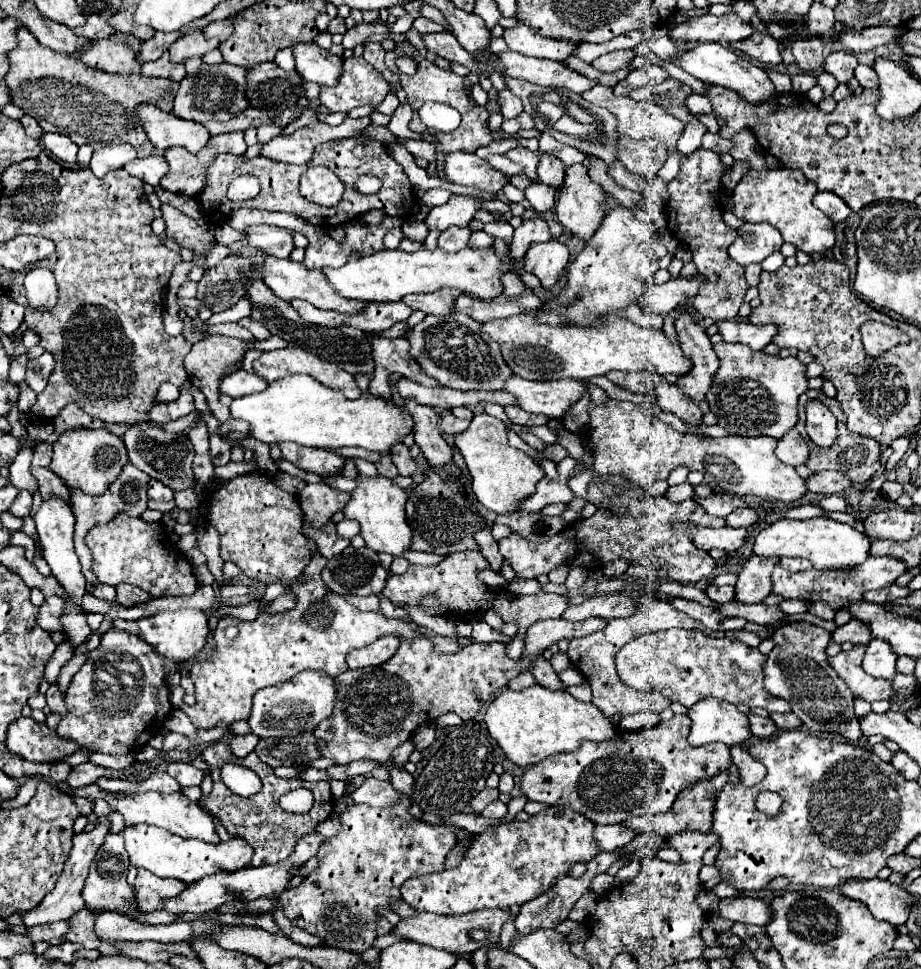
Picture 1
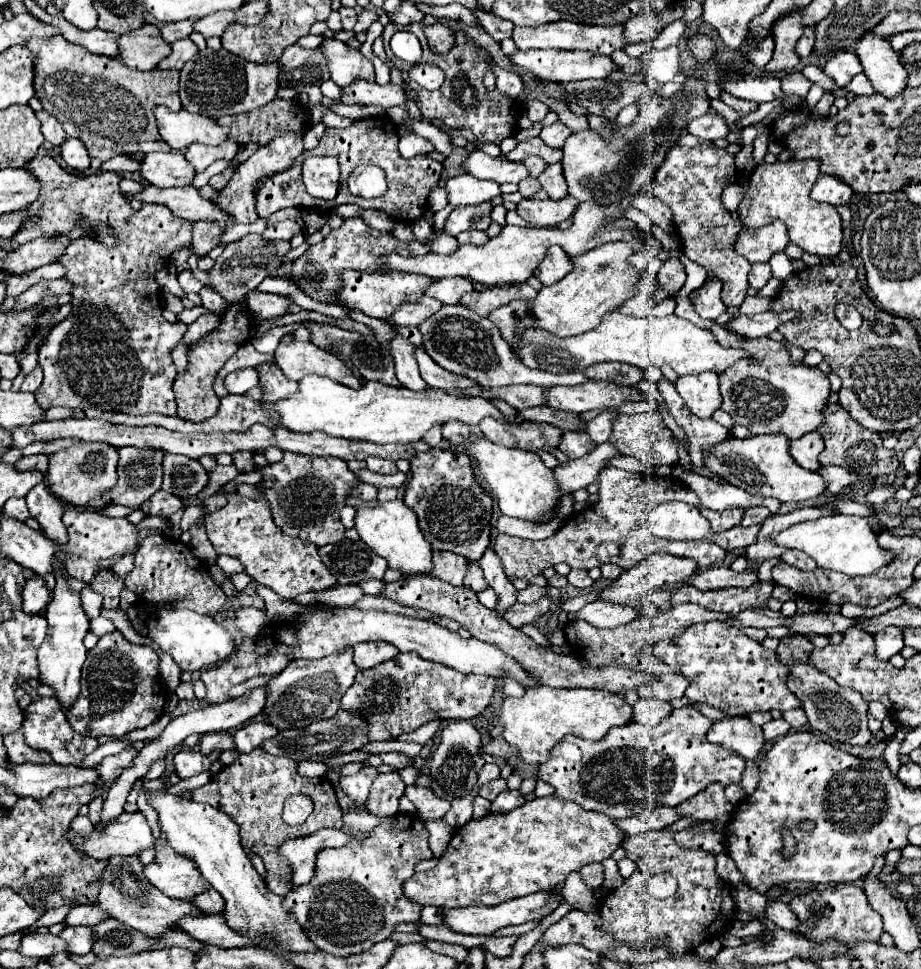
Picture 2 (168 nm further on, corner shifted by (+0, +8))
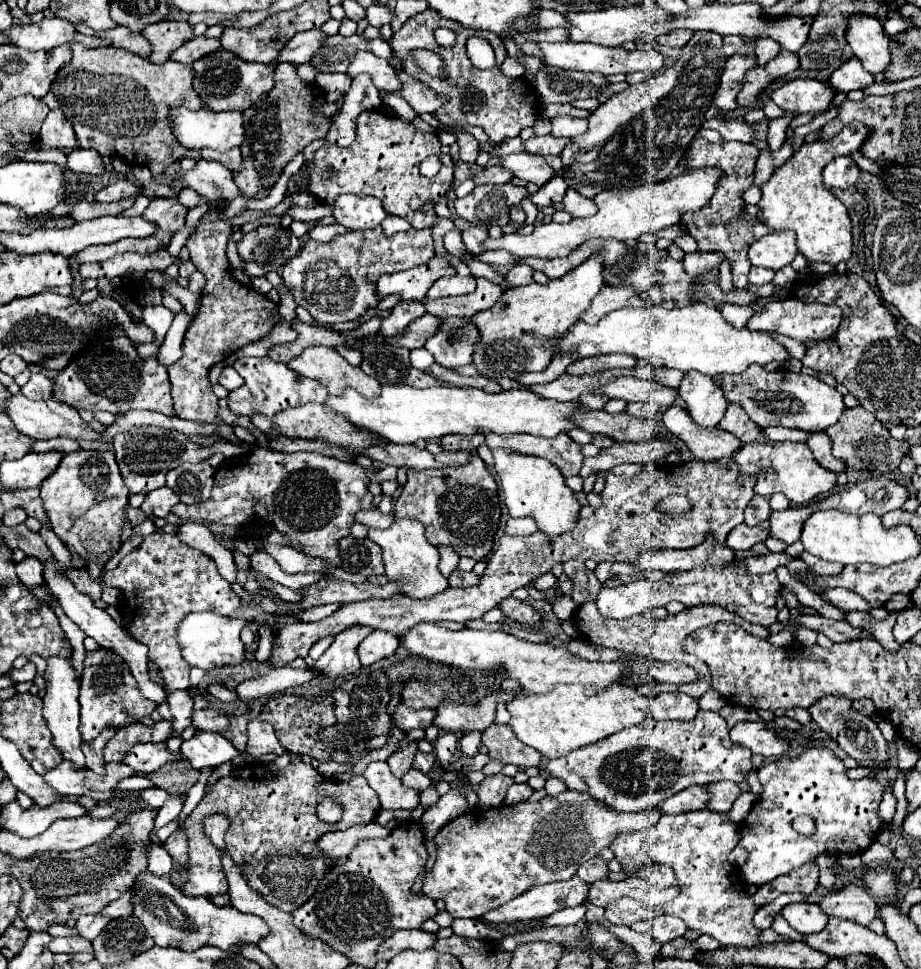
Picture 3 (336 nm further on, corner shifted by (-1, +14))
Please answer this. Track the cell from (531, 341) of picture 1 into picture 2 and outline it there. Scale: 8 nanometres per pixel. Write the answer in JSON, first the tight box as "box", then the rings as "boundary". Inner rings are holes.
{"box":[514,312,748,376],"boundary":[[[612,312],[604,316],[602,324],[586,334],[578,334],[572,338],[558,338],[546,330],[540,328],[526,328],[516,344],[514,344],[516,356],[528,366],[538,368],[546,372],[572,372],[572,370],[586,370],[588,366],[596,362],[626,362],[638,368],[648,366],[662,366],[670,364],[678,376],[694,374],[694,372],[724,372],[728,366],[732,366],[736,360],[748,356],[744,350],[736,348],[722,348],[716,344],[710,330],[702,330],[696,324],[678,318],[678,316],[666,316],[666,318],[634,318],[620,312]]]}

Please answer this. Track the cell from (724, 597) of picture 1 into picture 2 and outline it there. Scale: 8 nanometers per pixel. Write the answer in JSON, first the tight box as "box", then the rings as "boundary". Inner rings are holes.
{"box":[688,566,758,590],"boundary":[[[714,566],[700,572],[698,576],[692,576],[688,582],[700,590],[722,590],[722,588],[738,588],[738,586],[748,588],[754,582],[758,582],[758,574],[746,574],[746,572],[736,574],[726,566]]]}

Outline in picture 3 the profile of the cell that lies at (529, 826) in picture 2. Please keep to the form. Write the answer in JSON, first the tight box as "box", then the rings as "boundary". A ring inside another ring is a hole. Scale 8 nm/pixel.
{"box":[423,790,661,918],"boundary":[[[565,790],[559,796],[545,796],[537,804],[523,802],[515,806],[501,806],[497,810],[463,814],[435,834],[433,842],[437,846],[437,860],[433,872],[429,872],[423,880],[423,894],[431,896],[433,900],[443,900],[447,912],[455,918],[481,918],[487,910],[499,908],[501,904],[527,892],[531,886],[569,880],[583,862],[595,858],[615,840],[617,834],[647,830],[655,826],[659,818],[661,814],[657,806],[631,814],[615,812],[605,802],[599,802],[577,790]]]}

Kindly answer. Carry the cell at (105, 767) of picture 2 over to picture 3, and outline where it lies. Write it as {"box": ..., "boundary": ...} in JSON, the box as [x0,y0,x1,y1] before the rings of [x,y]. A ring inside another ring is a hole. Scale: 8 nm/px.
{"box":[125,742,183,774],"boundary":[[[165,742],[161,744],[139,744],[133,746],[133,750],[125,756],[125,764],[131,766],[137,772],[143,774],[151,774],[157,772],[161,766],[165,766],[167,762],[179,762],[183,760],[183,756],[177,752],[173,754]]]}

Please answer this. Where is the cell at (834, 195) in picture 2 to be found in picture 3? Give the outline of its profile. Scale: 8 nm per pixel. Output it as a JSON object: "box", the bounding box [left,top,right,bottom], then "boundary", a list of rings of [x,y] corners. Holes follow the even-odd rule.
{"box":[823,156,861,188],"boundary":[[[837,156],[823,170],[823,184],[827,188],[849,188],[857,182],[861,170],[851,156]]]}

